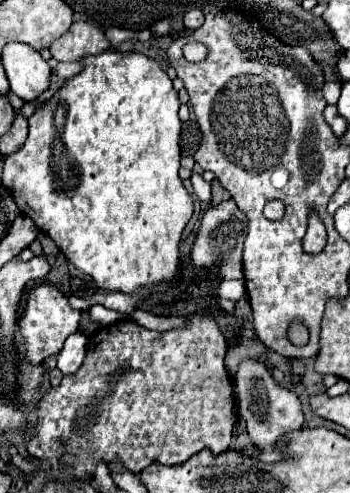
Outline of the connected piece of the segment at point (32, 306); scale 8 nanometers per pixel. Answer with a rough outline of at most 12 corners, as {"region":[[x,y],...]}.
{"region":[[56,287],[28,295],[18,329],[40,363],[80,329],[80,311]]}

